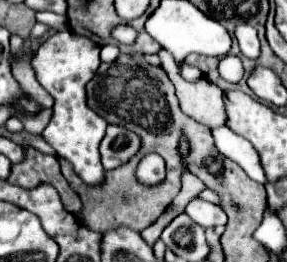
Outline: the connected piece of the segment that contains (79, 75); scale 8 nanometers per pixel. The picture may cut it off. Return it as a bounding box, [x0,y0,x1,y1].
[32,32,108,186]

